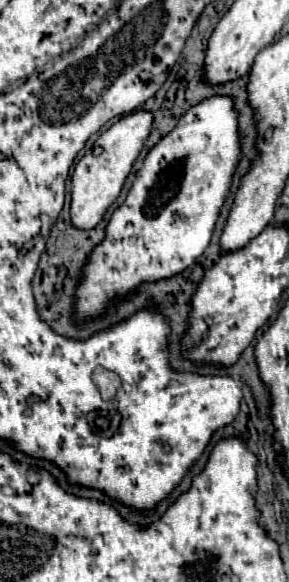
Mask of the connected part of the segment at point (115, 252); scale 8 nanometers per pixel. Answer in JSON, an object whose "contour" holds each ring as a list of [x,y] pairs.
{"contour":[[[208,97],[182,115],[174,131],[146,155],[126,201],[112,213],[106,239],[90,255],[76,295],[82,319],[102,315],[114,299],[132,293],[142,281],[158,281],[184,271],[204,253],[240,159],[238,111],[232,97]]]}

